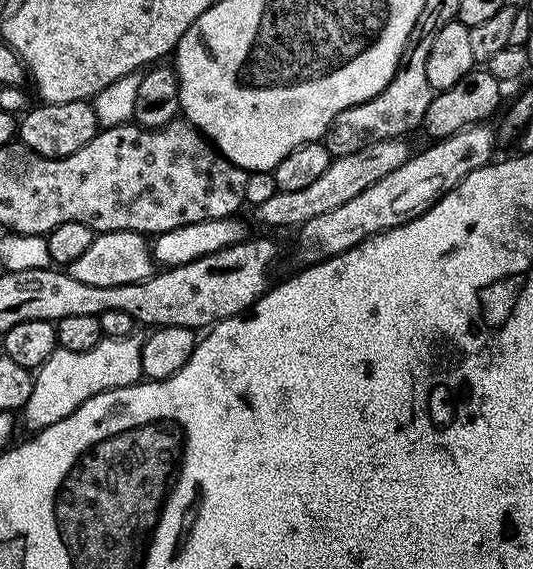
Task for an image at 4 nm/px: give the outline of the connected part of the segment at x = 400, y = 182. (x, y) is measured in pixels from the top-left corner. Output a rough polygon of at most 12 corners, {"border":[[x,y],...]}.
{"border":[[488,123],[302,224],[308,266],[422,216],[494,159]]}

